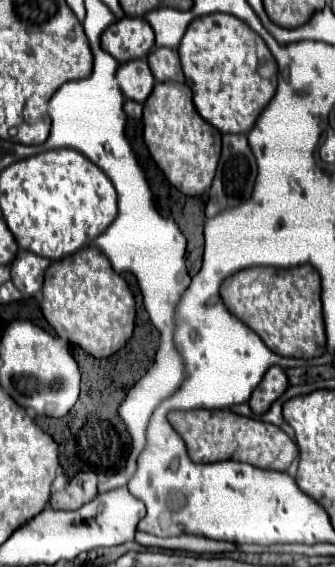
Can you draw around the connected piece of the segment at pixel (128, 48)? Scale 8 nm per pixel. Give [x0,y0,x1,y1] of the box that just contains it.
[102,18,154,62]

